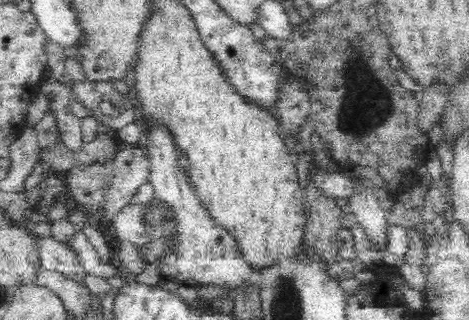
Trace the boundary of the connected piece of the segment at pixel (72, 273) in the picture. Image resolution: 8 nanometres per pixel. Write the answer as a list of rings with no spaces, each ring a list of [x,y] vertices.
[[[51,236],[37,238],[37,245],[39,245],[39,258],[43,269],[62,274],[77,284],[85,285],[87,269],[79,263],[77,254],[71,247],[57,242]]]

